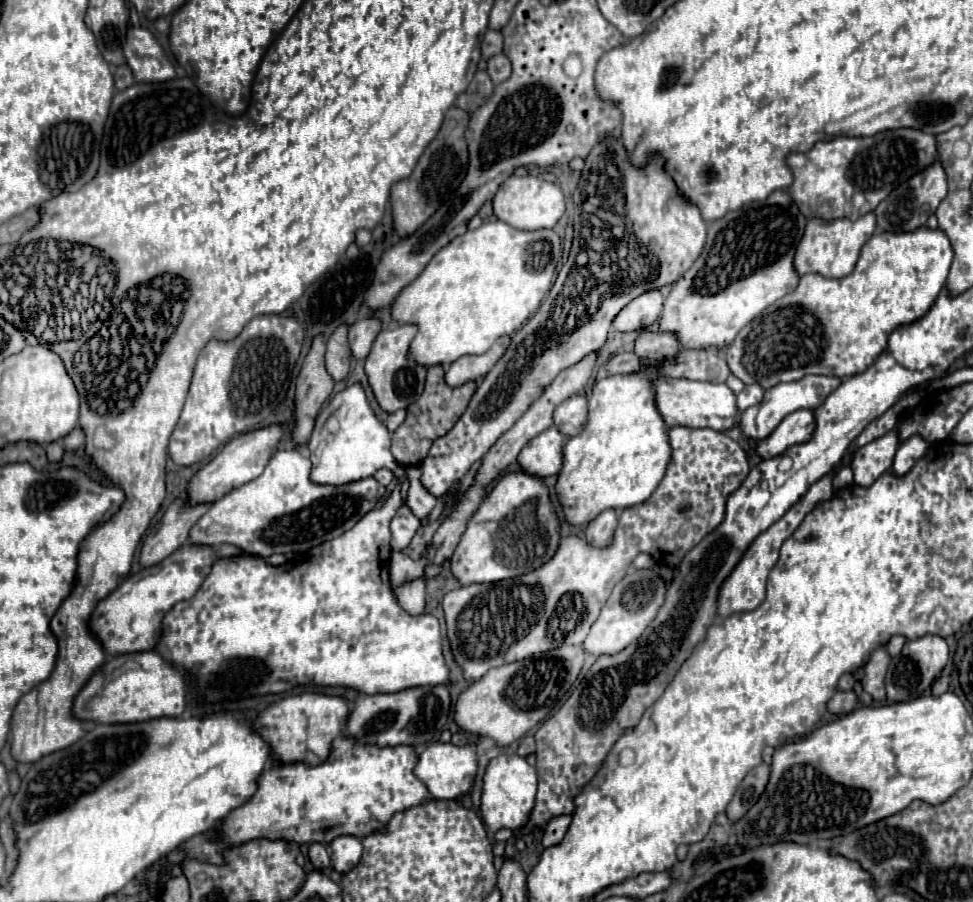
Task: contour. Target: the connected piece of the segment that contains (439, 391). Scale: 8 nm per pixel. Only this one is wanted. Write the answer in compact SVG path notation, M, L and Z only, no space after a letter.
M431 366L427 370L427 382L425 382L425 392L419 396L417 402L413 402L407 408L407 418L405 422L393 432L393 446L391 452L395 456L395 460L399 462L399 466L413 466L413 464L421 464L421 460L427 456L433 440L445 436L455 422L461 418L461 414L465 412L477 384L475 382L467 382L459 388L449 388L443 380L443 366Z

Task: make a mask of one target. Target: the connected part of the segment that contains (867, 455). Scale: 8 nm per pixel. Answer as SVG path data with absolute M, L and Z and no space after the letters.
M889 432L861 448L855 450L853 460L851 460L851 470L853 470L853 482L861 484L867 488L881 476L881 472L891 470L893 466L893 456L897 452L897 436L895 432Z

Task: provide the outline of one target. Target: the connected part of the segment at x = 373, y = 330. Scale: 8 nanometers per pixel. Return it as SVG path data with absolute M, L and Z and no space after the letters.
M373 318L359 320L349 328L349 348L351 348L355 360L367 358L371 344L373 344L375 336L379 334L379 330L381 330L381 324L379 324L379 320L373 320Z

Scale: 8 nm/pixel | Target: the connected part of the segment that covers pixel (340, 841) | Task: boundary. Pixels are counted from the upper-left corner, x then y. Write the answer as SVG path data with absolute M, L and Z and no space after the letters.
M337 836L337 840L333 840L329 844L331 848L331 862L333 868L343 874L349 872L361 858L361 840L355 836Z

